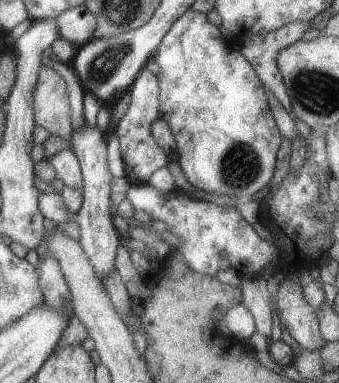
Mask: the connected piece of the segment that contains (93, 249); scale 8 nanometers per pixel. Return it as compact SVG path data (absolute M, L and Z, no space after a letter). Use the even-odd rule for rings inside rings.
M87 121L77 130L71 129L70 148L72 149L77 161L80 165L82 180L83 180L83 193L82 204L75 214L75 221L79 225L79 243L83 253L89 259L89 265L93 267L95 275L99 280L107 277L114 269L113 261L115 261L115 249L120 244L119 236L114 228L109 213L109 200L110 186L113 182L113 177L109 173L107 167L107 142L106 133L100 131L97 125L90 126Z

